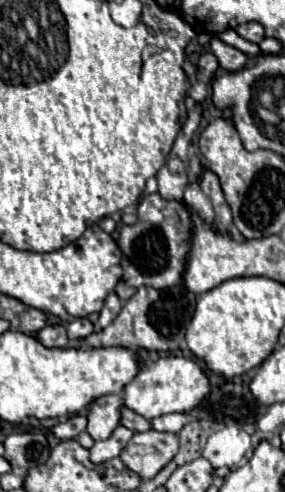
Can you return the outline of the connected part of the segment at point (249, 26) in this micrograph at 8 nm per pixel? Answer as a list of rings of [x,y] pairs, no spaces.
[[[250,21],[250,23],[244,23],[244,25],[238,25],[238,27],[236,27],[236,33],[238,33],[240,37],[252,41],[252,43],[260,43],[260,41],[266,37],[262,25],[258,25],[256,21]]]

